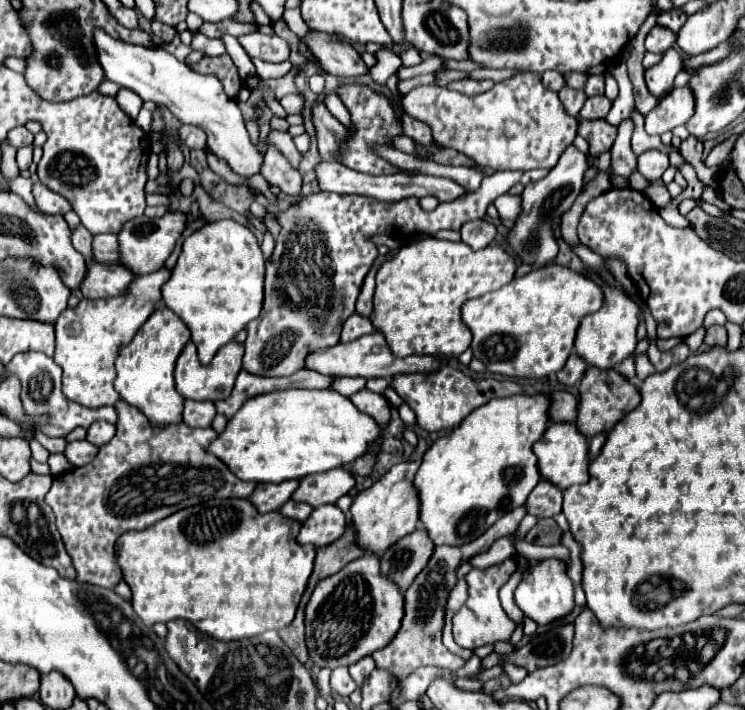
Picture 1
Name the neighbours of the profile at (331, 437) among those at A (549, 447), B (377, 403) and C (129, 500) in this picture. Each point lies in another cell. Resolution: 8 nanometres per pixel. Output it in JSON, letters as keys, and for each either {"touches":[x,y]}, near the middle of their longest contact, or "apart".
{"A":"apart","B":{"touches":[365,413]},"C":{"touches":[225,463]}}

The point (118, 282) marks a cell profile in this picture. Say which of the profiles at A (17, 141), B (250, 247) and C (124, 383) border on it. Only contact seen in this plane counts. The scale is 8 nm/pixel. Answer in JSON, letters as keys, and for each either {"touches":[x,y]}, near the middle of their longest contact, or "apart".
{"A":"apart","B":"apart","C":"apart"}

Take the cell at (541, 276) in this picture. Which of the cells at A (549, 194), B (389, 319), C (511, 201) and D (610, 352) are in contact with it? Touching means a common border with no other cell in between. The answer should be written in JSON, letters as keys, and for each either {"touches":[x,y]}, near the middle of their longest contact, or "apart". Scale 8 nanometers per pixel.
{"A":{"touches":[543,265]},"B":{"touches":[477,297]},"C":"apart","D":{"touches":[594,311]}}

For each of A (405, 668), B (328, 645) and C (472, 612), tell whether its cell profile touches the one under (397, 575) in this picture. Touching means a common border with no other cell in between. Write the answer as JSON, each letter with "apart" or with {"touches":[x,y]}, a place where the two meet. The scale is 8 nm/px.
{"A":{"touches":[421,570]},"B":{"touches":[387,577]},"C":"apart"}

